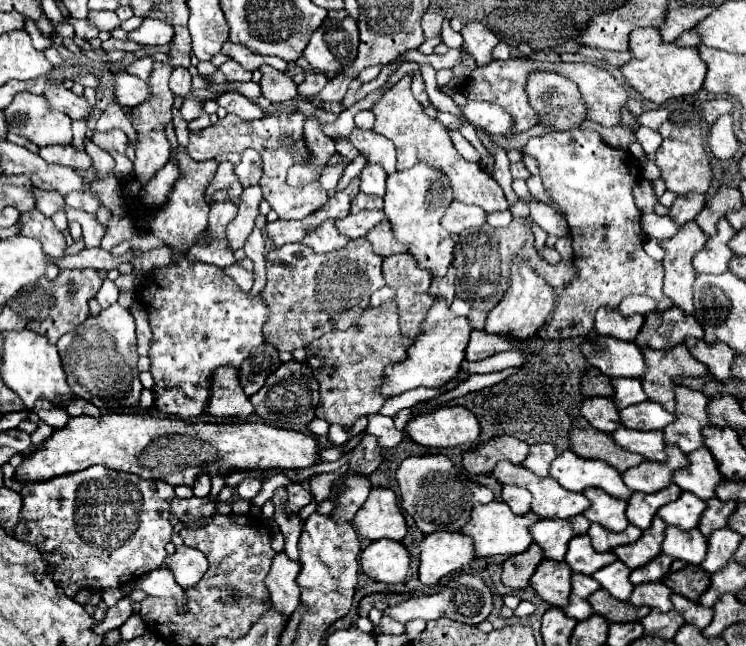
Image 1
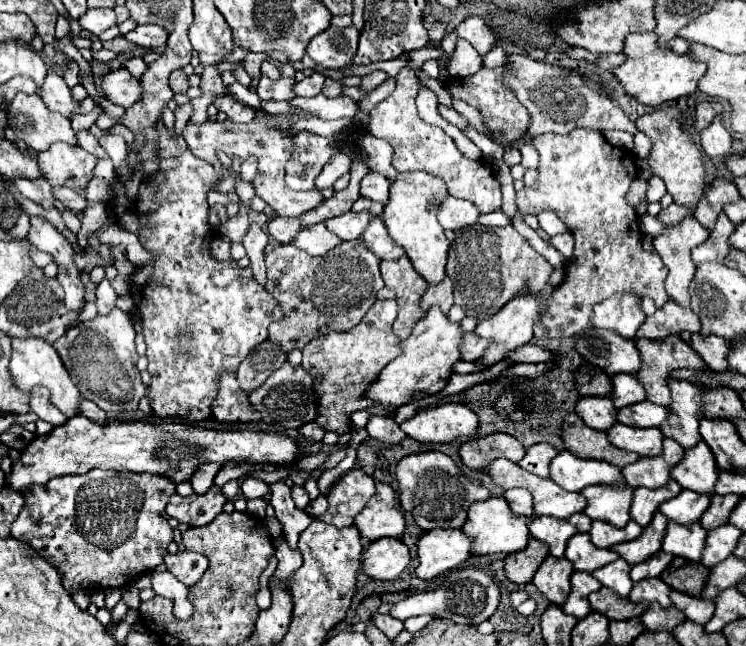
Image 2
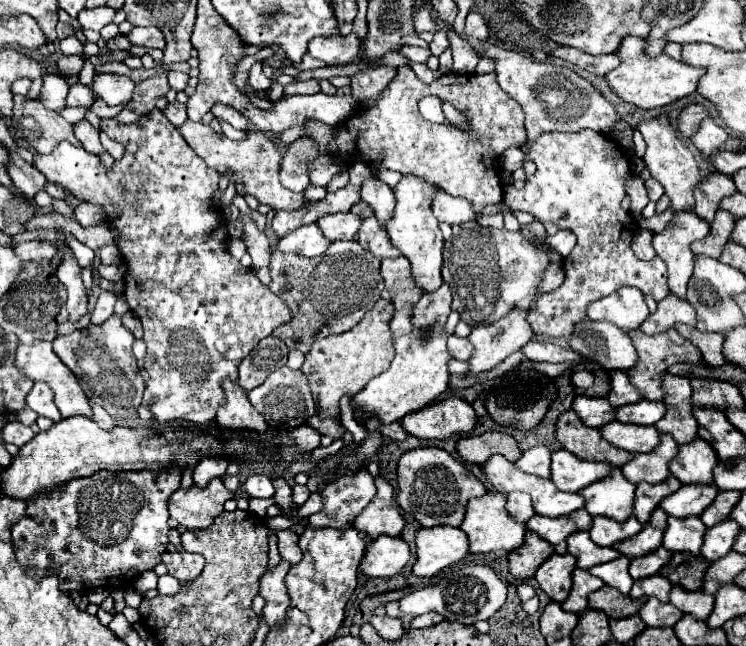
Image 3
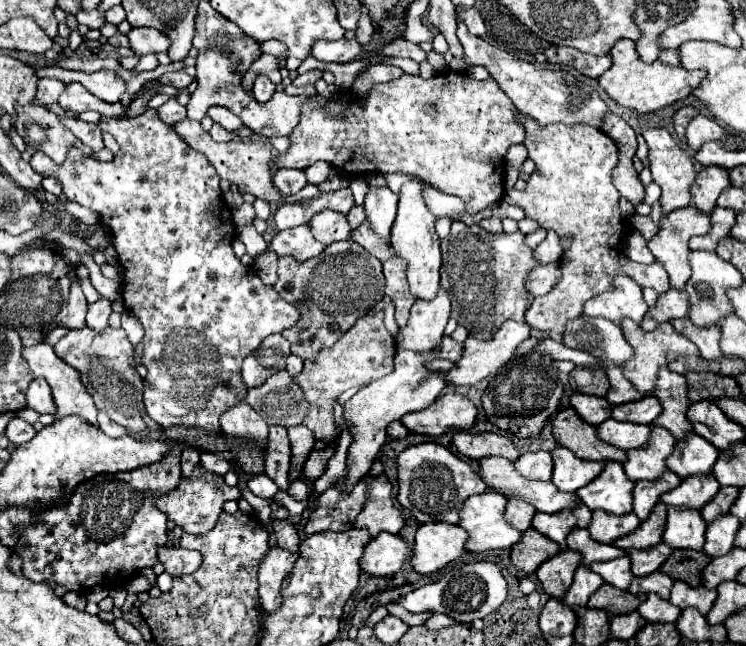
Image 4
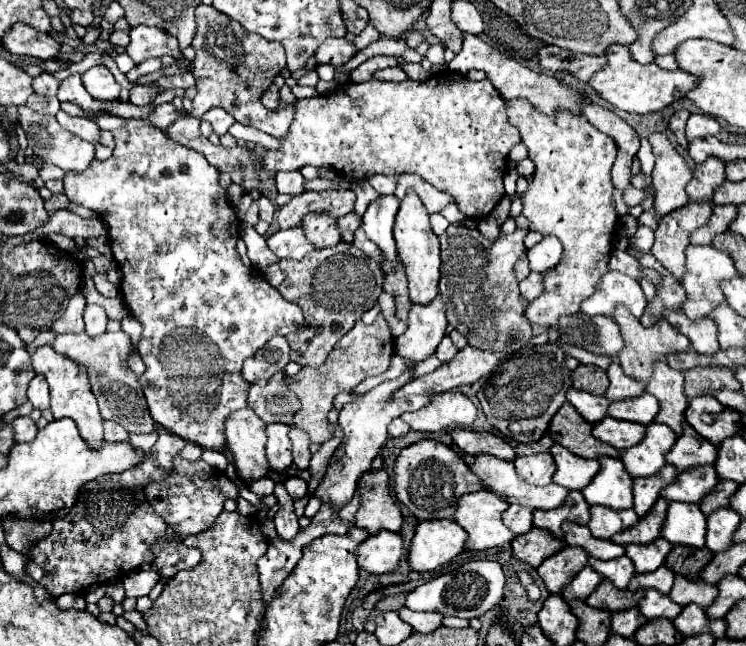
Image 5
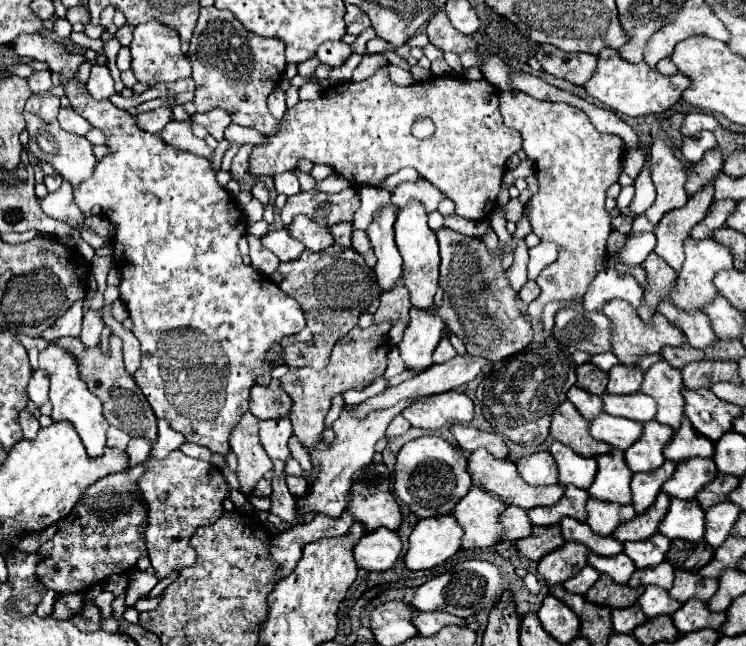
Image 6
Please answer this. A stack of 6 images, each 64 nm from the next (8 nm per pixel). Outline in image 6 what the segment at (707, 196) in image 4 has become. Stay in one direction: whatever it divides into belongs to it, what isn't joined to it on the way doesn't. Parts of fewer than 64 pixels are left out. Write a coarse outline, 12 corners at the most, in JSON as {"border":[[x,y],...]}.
{"border":[[712,148],[686,168],[686,192],[694,194],[722,170],[720,150]]}

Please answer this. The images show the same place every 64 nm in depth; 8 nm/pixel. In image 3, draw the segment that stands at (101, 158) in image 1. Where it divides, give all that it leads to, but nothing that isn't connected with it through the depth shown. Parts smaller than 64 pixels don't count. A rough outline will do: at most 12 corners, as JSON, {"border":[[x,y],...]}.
{"border":[[86,120],[76,122],[74,134],[84,150],[102,154],[100,130]]}

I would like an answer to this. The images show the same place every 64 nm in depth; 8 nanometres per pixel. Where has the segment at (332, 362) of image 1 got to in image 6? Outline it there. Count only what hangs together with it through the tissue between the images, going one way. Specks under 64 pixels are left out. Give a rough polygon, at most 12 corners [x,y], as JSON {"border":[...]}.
{"border":[[392,322],[356,326],[324,372],[280,378],[294,436],[318,444],[334,394],[384,374]]}

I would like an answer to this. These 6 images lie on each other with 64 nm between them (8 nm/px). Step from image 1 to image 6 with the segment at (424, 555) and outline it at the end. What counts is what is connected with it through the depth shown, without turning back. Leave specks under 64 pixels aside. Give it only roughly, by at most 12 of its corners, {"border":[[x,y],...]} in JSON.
{"border":[[452,514],[418,520],[404,556],[428,570],[460,550]]}

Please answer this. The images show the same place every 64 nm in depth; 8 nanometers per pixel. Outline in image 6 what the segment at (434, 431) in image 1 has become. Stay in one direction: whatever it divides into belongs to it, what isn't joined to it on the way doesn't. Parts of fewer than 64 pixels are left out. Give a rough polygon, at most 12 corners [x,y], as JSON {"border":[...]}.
{"border":[[448,390],[418,398],[402,410],[416,428],[468,424],[474,404]]}

